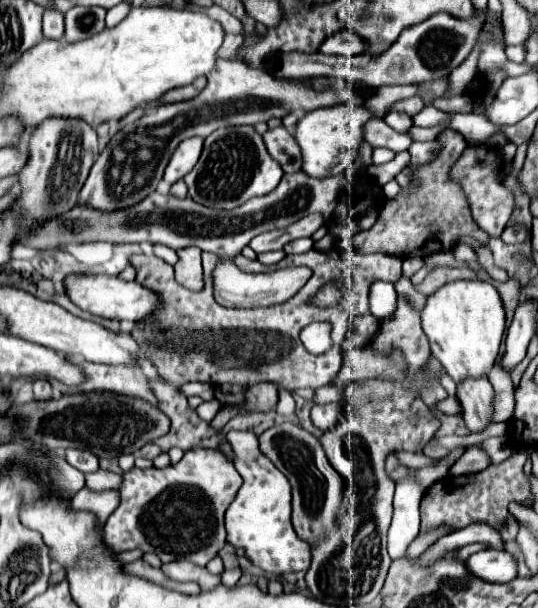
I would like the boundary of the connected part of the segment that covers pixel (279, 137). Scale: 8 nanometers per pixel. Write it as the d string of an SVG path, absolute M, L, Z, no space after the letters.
M284 125L268 129L262 137L264 137L268 153L280 163L284 173L292 173L302 167L300 147L296 147L296 139L288 133Z

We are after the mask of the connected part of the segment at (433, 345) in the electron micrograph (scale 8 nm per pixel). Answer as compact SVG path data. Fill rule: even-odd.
M478 279L448 283L428 297L420 315L432 355L442 363L456 385L464 379L488 377L488 371L496 365L506 329L504 307L494 285Z

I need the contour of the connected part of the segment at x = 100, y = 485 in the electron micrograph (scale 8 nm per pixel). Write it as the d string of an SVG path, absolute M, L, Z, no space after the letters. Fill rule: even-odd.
M98 469L96 473L88 473L86 475L86 487L90 491L110 491L110 489L116 489L120 485L120 475L116 473L110 473L110 471L104 471L104 469Z

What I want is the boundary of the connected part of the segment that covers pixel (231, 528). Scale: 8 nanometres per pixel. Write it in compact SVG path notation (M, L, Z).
M230 431L226 437L228 437L228 441L236 453L234 465L244 479L244 485L240 487L236 501L232 501L232 505L226 511L228 535L234 535L234 541L246 541L244 543L246 557L256 567L260 567L262 571L266 571L270 575L286 575L286 573L306 571L310 567L310 545L304 543L296 535L296 531L292 529L292 523L290 523L290 483L288 483L288 479L270 463L268 457L264 457L260 453L258 437L252 431Z

